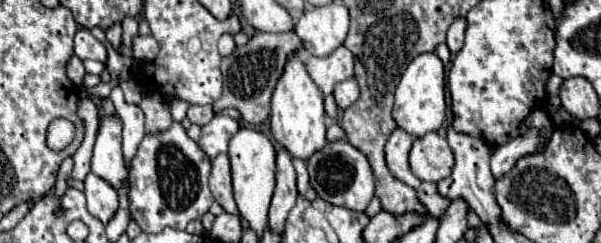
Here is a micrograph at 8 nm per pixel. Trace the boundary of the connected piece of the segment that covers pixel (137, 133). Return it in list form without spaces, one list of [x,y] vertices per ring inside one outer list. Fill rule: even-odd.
[[[120,87],[112,89],[110,99],[114,101],[114,107],[118,109],[118,115],[122,117],[122,123],[124,123],[122,153],[124,153],[126,167],[130,167],[130,161],[132,161],[134,153],[138,151],[138,145],[144,137],[144,113],[140,111],[138,105],[130,105],[124,101],[124,93]]]

